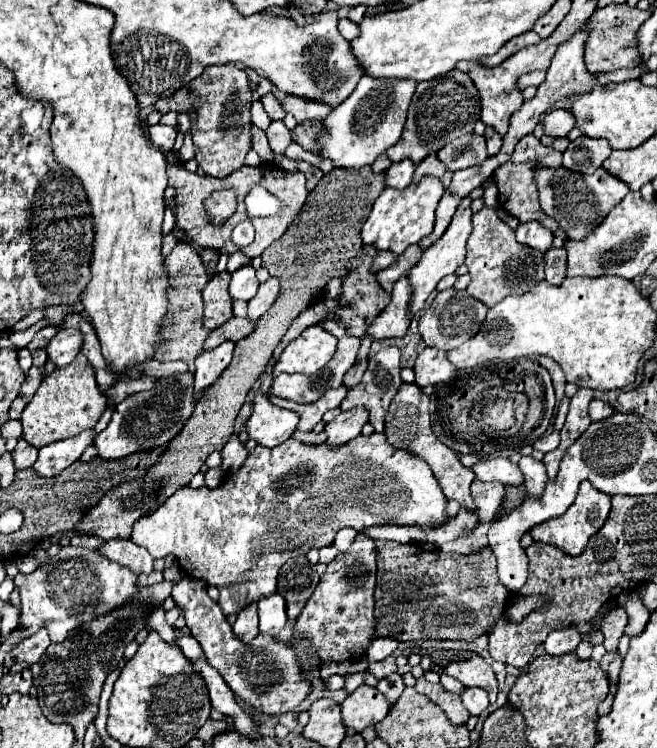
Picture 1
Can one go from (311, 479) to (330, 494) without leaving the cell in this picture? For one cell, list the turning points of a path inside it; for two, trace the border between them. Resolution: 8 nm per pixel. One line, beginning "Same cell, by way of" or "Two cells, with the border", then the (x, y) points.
Same cell, by way of (321, 483)

